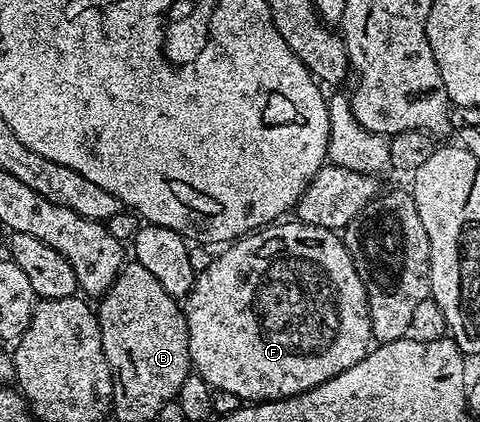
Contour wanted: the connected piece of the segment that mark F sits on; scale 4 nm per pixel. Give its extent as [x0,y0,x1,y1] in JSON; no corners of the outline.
[185,222,373,402]

